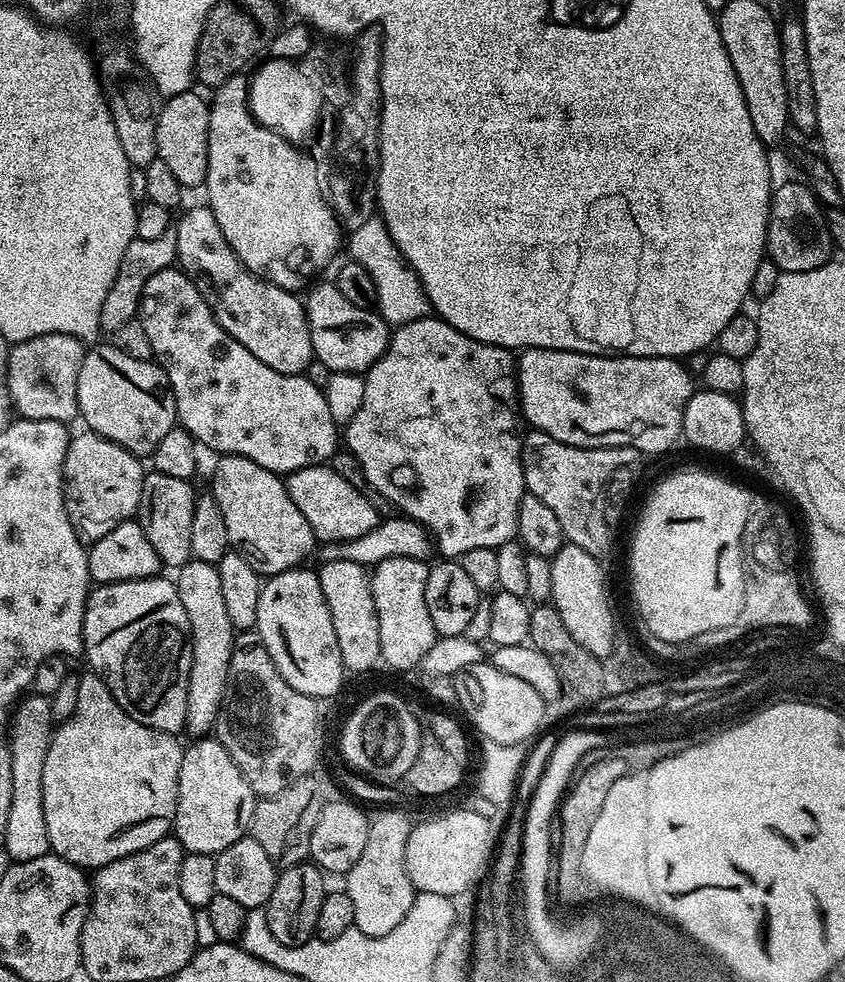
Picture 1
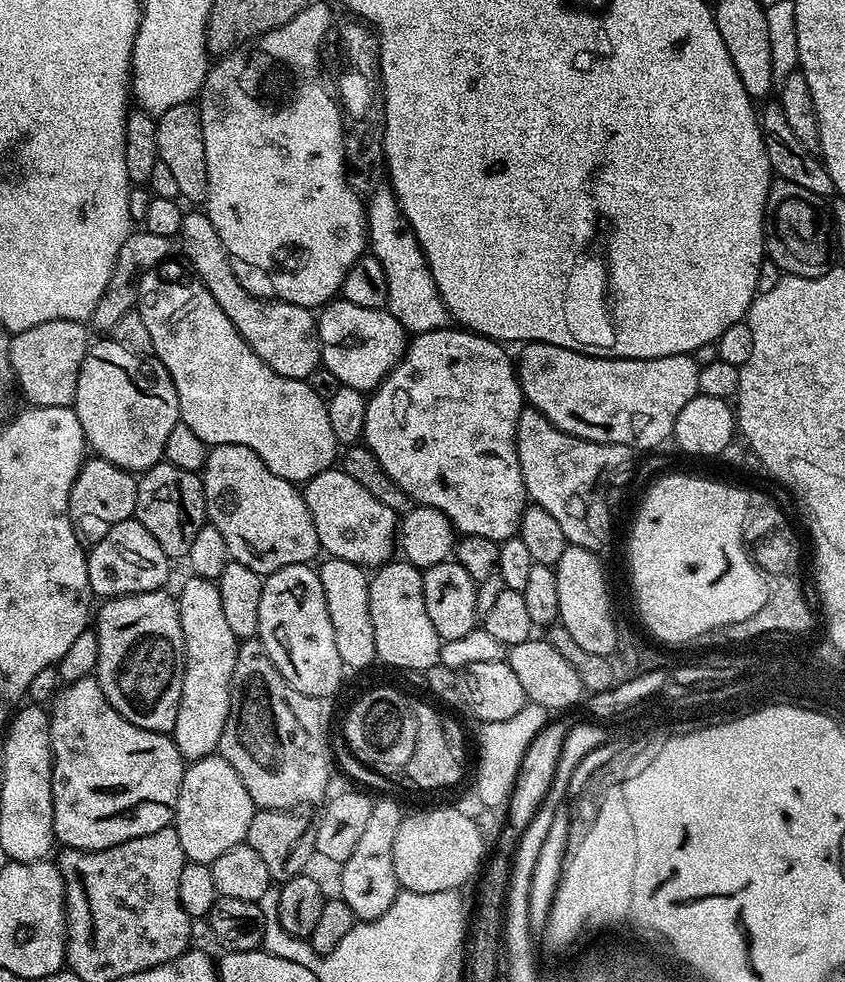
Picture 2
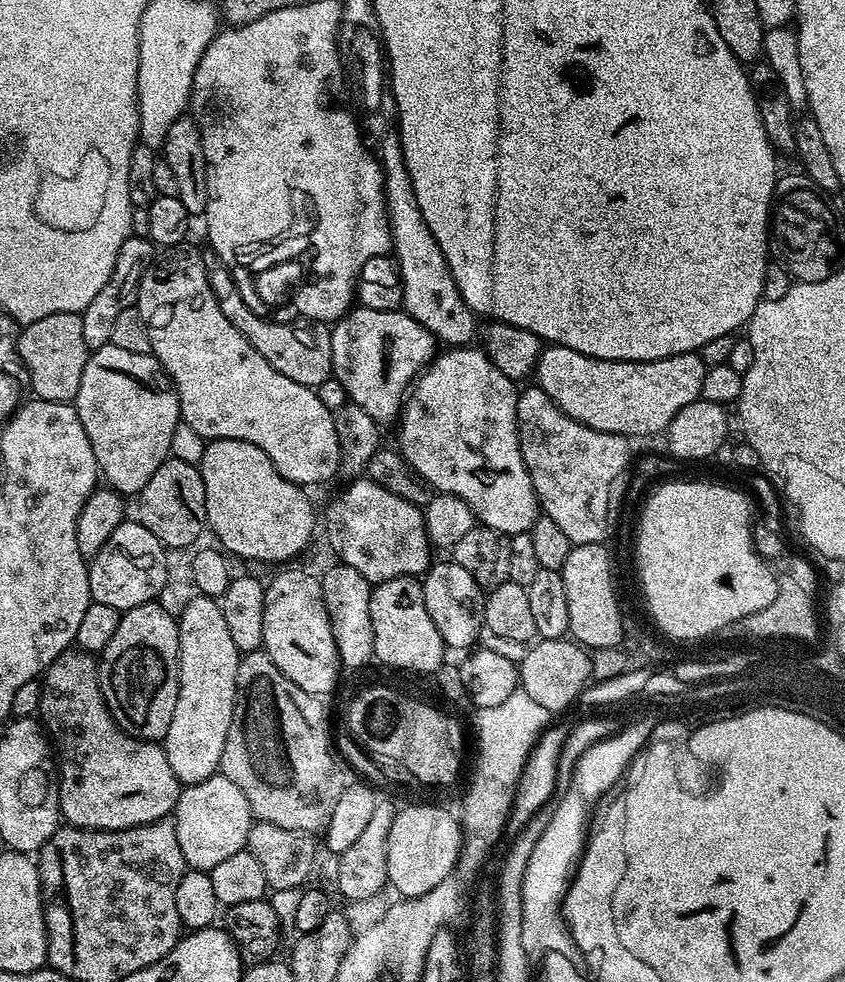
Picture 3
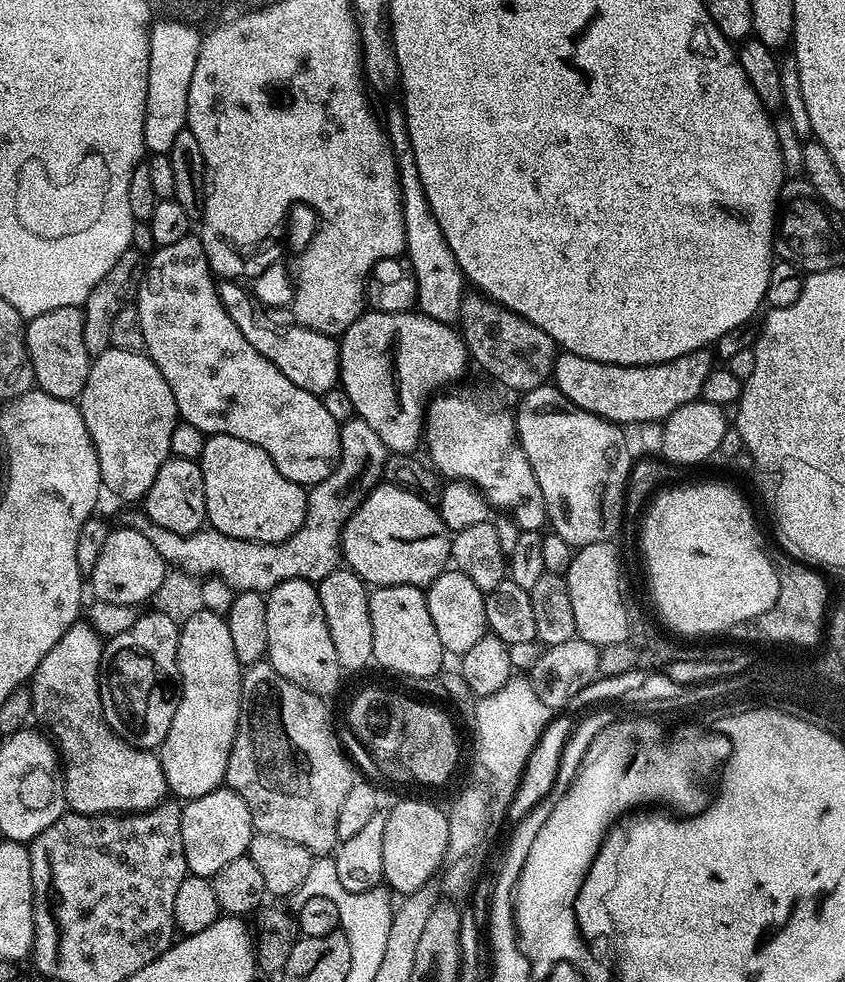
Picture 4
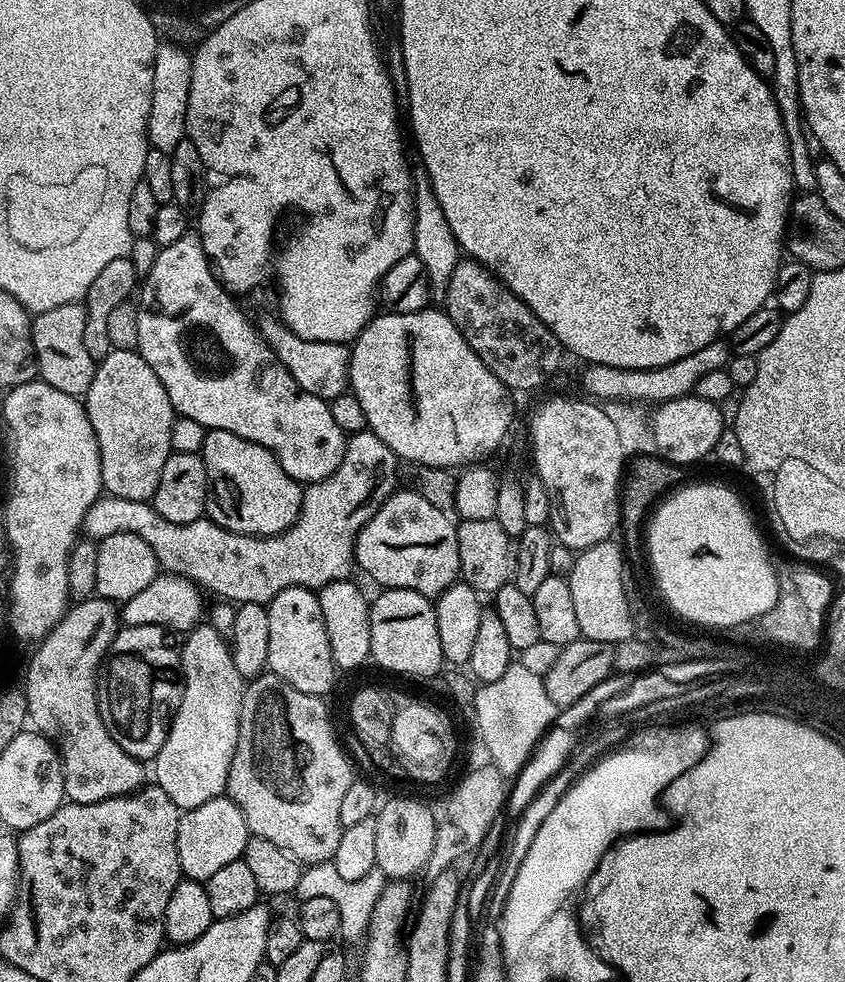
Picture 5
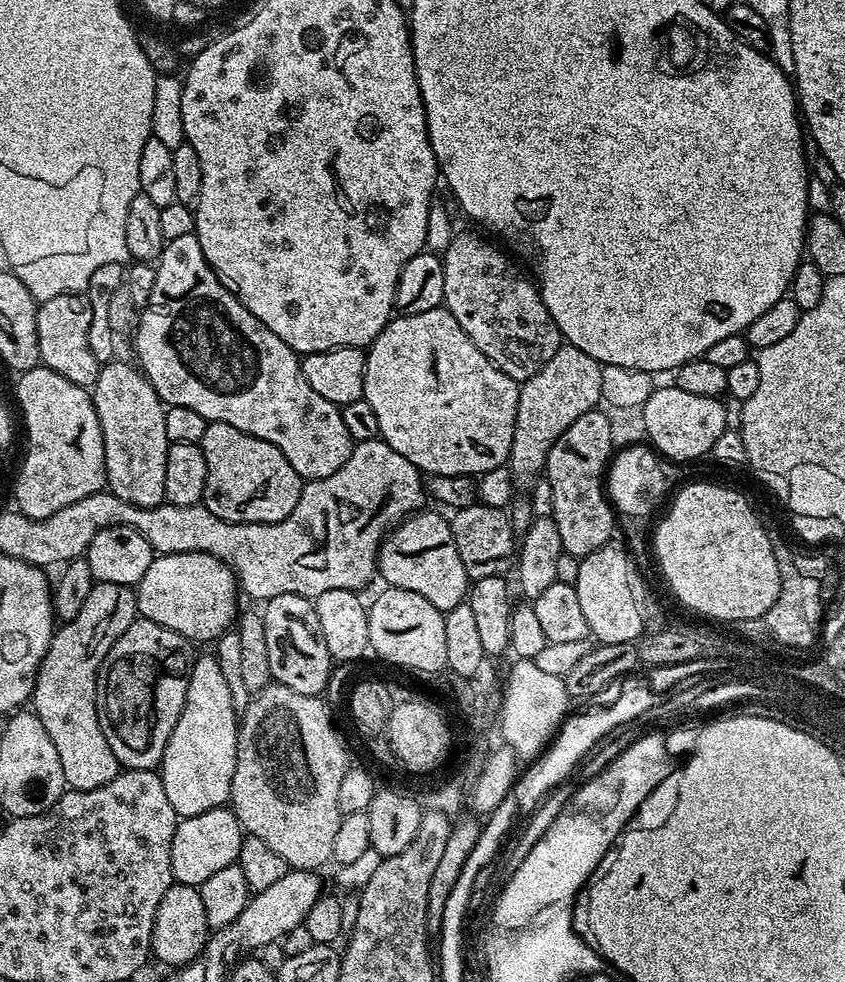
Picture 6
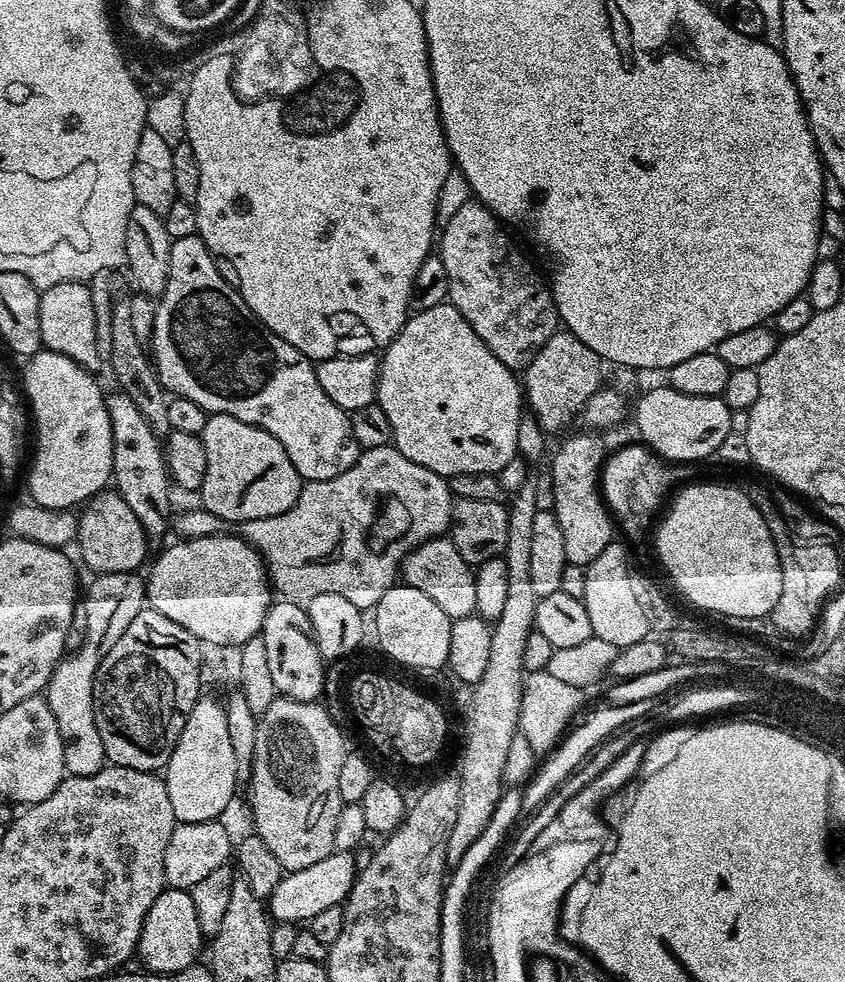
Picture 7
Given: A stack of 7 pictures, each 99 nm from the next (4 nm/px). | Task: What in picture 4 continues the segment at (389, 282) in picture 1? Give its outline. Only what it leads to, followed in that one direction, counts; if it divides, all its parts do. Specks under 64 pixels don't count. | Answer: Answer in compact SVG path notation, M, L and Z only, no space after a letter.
M395 90L385 95L382 102L384 132L392 144L396 169L400 175L400 201L406 230L404 252L412 276L416 279L416 303L423 315L443 324L455 325L460 319L460 303L466 294L464 274L454 258L454 250L450 250L450 242L446 242L446 234L442 234L442 226L438 226L438 218L434 218L434 210L430 210L426 190L422 190L422 178L418 178L418 162L414 159L414 146L410 146L410 126L406 126L406 110L401 93Z

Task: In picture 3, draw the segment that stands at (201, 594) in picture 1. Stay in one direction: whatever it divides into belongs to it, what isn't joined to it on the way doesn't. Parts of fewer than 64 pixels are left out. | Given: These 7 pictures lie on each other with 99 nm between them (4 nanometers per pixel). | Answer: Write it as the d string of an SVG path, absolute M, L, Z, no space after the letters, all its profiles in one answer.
M193 595L193 600L178 612L180 643L180 685L178 702L174 702L174 718L166 730L162 747L170 762L170 770L181 785L197 784L220 771L222 746L234 714L236 679L242 653L230 638L226 618L213 597Z

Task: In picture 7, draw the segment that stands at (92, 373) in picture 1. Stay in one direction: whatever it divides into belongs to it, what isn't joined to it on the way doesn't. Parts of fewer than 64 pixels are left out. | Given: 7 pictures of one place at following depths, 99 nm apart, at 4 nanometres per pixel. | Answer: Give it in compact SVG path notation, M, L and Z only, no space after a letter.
M116 390L107 397L110 426L112 427L112 480L115 491L134 510L138 522L142 522L144 535L148 538L169 531L173 519L172 500L168 497L170 481L168 468L164 465L164 452L157 436L151 432L138 407L125 394Z

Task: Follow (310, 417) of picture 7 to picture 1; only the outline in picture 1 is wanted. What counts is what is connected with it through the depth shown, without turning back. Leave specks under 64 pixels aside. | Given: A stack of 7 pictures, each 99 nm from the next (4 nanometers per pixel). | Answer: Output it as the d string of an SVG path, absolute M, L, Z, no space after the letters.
M173 266L158 270L140 299L138 319L145 327L155 363L163 368L176 403L179 427L193 436L201 445L213 448L216 454L245 456L258 466L277 474L297 472L315 464L327 465L338 451L336 431L338 425L330 418L324 389L314 386L304 374L291 376L270 370L242 342L230 338L214 318L211 303L200 292L200 287L187 272Z

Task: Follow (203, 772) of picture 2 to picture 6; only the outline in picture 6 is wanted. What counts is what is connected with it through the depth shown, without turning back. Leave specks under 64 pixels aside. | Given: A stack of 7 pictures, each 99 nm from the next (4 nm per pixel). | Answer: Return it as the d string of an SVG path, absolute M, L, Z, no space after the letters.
M231 807L211 808L202 814L183 817L176 825L170 846L173 881L178 884L195 884L197 886L206 882L206 878L210 878L218 870L239 861L240 847L244 838L245 833Z

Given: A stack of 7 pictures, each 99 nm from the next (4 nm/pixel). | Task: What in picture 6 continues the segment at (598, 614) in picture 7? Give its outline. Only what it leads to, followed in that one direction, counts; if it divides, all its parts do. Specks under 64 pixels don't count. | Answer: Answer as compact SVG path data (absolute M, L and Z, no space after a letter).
M620 538L607 540L594 554L582 557L578 566L576 593L578 603L586 617L589 633L602 644L630 644L644 635L641 616L638 615L629 592L626 568L630 565L630 553Z

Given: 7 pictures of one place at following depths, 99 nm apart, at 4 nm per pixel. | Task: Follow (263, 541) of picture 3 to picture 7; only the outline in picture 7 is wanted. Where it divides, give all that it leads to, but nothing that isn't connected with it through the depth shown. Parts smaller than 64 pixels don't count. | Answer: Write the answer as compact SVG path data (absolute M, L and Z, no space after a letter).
M230 414L209 415L202 433L206 446L206 478L198 493L199 503L225 522L243 522L282 514L298 502L302 481L290 454L257 424L242 422Z

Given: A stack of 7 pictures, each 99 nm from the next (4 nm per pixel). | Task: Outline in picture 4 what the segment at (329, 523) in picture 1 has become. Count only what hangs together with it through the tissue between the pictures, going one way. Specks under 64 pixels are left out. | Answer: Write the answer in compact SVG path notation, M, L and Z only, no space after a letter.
M381 482L346 522L342 560L365 585L394 584L426 588L449 565L451 537L435 505L405 488Z

